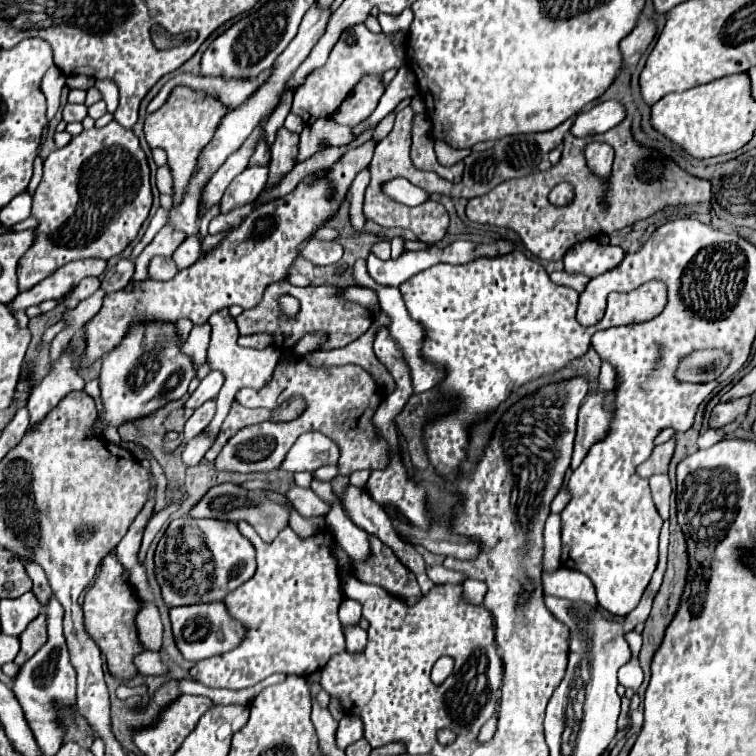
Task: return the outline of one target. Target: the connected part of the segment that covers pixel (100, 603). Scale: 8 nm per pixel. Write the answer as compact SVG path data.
M114 553L106 555L106 559L102 559L102 571L94 581L94 587L86 593L82 609L84 609L84 627L88 635L94 639L94 643L100 647L100 651L106 655L110 673L128 679L136 673L136 667L132 665L132 657L142 651L134 627L134 615L138 613L140 599L136 591L122 581L120 577L122 571L124 567L116 561Z

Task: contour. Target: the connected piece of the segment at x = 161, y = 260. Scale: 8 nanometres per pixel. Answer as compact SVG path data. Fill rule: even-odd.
M154 257L148 265L148 277L158 281L168 281L178 273L174 261L170 257Z

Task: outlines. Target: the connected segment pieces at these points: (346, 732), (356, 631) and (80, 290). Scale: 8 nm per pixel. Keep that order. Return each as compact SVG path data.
M344 715L340 719L338 731L336 731L336 745L338 745L338 749L344 751L348 745L358 741L360 737L362 737L362 721L354 719L354 715Z
M344 627L344 629L348 653L362 653L366 647L366 631L362 627Z
M86 277L80 281L80 285L74 289L74 293L70 295L64 302L66 308L74 308L74 303L90 297L94 291L98 291L98 285L100 285L100 279L98 277Z

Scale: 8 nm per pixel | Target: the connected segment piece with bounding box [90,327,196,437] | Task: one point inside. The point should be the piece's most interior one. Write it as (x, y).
(148, 371)

